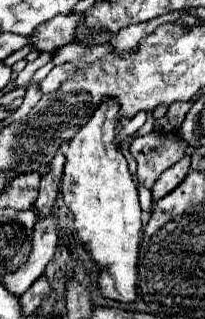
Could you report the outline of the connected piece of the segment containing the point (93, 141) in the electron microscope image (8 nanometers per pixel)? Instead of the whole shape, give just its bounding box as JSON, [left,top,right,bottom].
[60,99,142,303]

